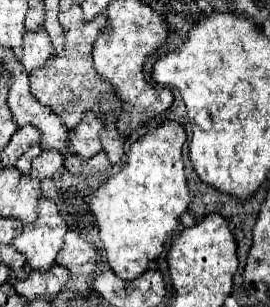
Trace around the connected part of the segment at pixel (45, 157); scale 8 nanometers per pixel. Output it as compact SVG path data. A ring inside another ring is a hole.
M45 150L31 160L31 178L51 178L63 166L63 156L55 150Z

